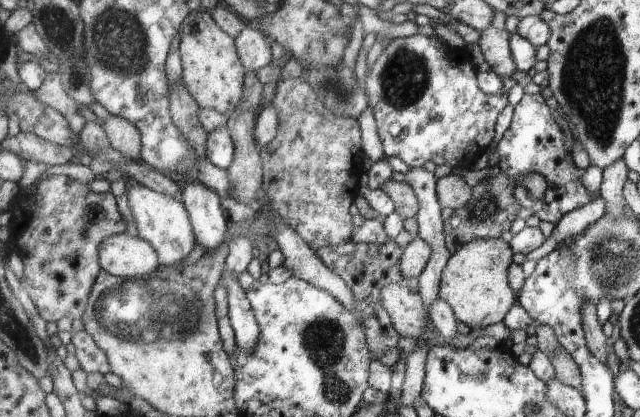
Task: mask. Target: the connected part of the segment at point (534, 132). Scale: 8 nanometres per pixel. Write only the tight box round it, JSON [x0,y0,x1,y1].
[495,93,600,216]

